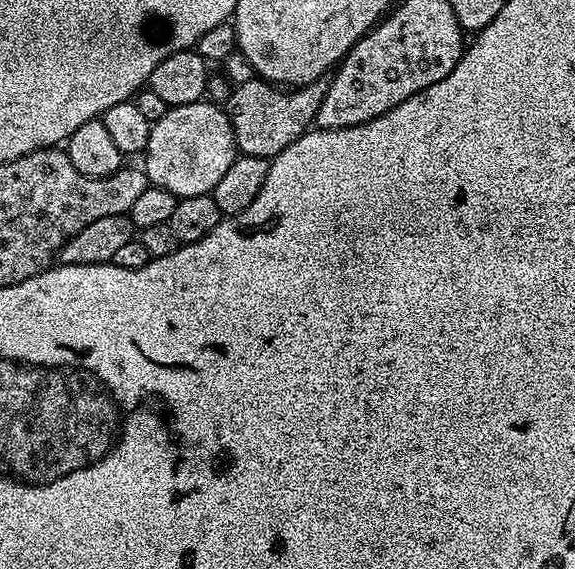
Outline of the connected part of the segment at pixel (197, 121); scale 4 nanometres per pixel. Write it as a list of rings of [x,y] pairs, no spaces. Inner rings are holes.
[[[199,101],[171,107],[166,110],[164,117],[160,117],[160,121],[153,123],[144,152],[144,160],[146,159],[144,170],[147,180],[153,186],[176,195],[178,199],[187,199],[197,195],[211,194],[216,181],[220,181],[220,177],[228,173],[228,165],[232,165],[234,158],[236,158],[236,148],[230,118],[219,104],[213,101]]]

